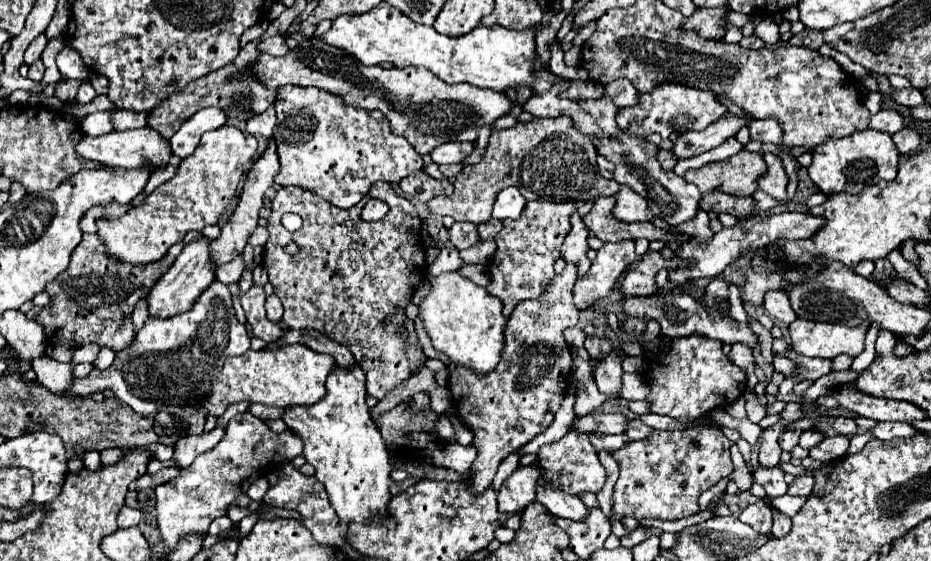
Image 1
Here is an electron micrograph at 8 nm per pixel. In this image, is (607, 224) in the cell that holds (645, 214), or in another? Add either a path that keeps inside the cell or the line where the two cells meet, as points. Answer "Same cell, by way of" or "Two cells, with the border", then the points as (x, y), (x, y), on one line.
Two cells, with the border (615, 196), (615, 206), (613, 207), (613, 215), (615, 216), (615, 219), (619, 219), (619, 221), (623, 221), (623, 223), (643, 222)

